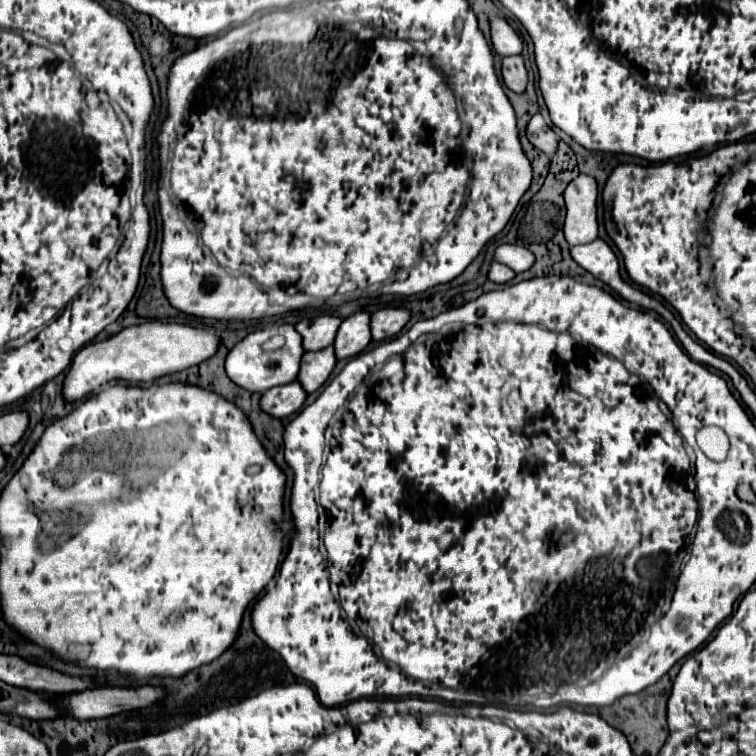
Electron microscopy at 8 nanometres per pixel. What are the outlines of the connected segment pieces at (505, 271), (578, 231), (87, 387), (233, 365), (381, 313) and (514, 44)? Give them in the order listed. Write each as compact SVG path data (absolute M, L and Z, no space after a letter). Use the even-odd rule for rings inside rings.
M493 263L491 269L489 269L489 279L493 283L507 283L515 277L515 271L503 263Z
M579 175L567 185L563 193L567 207L563 231L569 245L583 245L597 239L597 195L597 181L591 175Z
M147 321L135 327L127 327L105 341L83 347L75 355L73 365L63 381L63 399L67 403L83 401L89 393L95 393L101 385L115 379L149 383L159 377L179 373L215 355L217 347L219 347L217 335L207 333L203 329L193 329L187 325Z
M279 325L279 327L267 327L255 333L249 333L243 341L239 341L227 355L225 359L225 371L227 377L237 383L239 387L251 391L251 393L265 393L271 387L279 387L279 385L287 385L291 381L297 379L299 373L299 361L303 357L303 347L301 347L301 339L295 331L293 325ZM273 335L283 335L285 337L285 345L283 349L277 351L265 351L263 343L273 337Z
M385 307L379 309L371 315L371 339L375 343L379 341L387 341L391 337L395 337L405 323L409 321L409 311L407 309L397 309L397 307Z
M489 17L491 21L491 41L493 41L493 49L501 55L501 57L511 57L511 55L521 55L521 39L519 35L507 25L505 19L501 17Z

